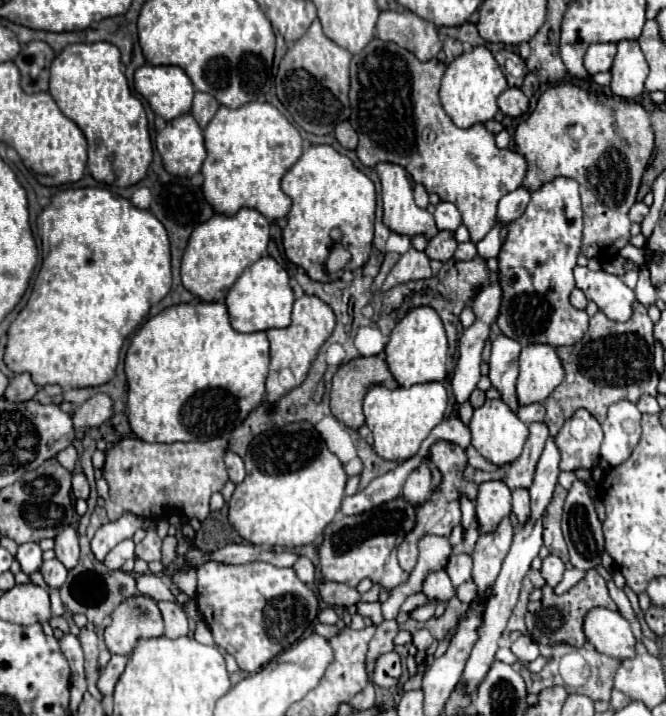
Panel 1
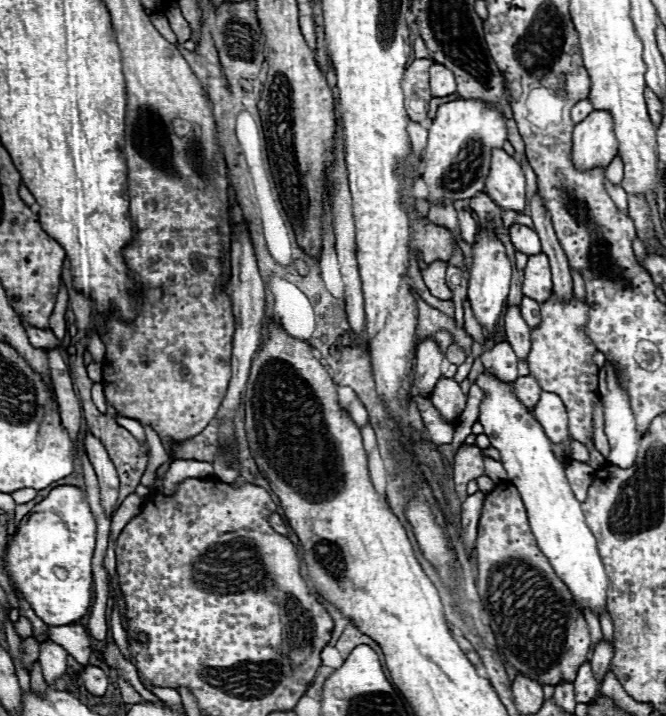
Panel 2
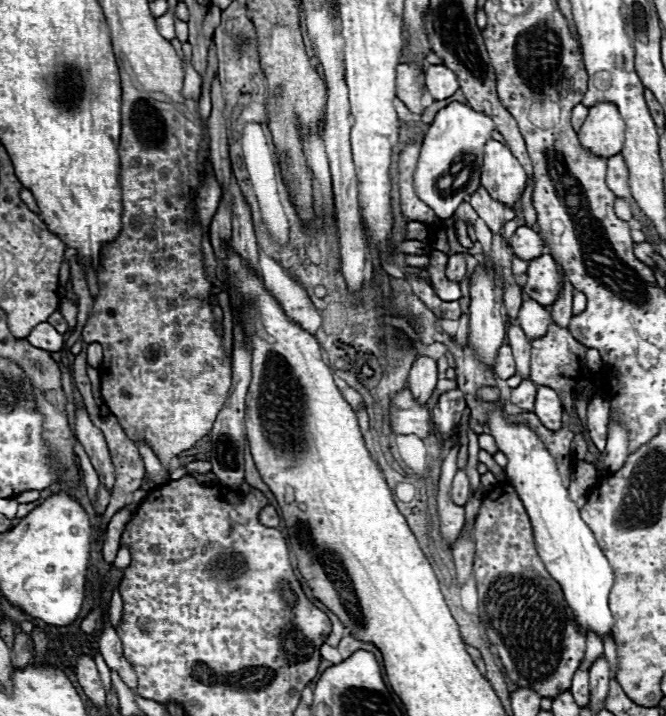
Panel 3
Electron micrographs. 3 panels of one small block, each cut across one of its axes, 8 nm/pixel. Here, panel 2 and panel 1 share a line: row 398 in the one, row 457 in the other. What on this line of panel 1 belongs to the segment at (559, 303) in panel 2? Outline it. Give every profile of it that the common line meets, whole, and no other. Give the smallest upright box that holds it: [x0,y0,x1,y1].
[556,410,602,470]

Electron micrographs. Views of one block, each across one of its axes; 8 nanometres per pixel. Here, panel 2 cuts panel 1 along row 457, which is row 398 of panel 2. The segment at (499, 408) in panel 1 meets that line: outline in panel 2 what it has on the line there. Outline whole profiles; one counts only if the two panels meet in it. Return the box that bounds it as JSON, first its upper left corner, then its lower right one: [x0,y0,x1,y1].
[476,370,608,614]

